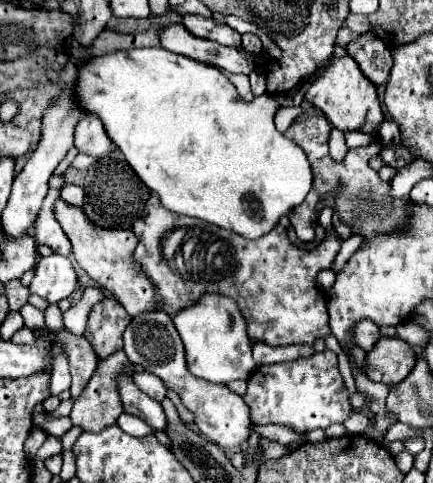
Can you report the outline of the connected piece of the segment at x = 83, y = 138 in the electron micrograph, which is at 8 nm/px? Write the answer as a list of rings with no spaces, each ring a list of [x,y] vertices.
[[[82,116],[76,124],[74,130],[74,146],[78,148],[78,152],[94,156],[94,158],[102,158],[108,156],[112,150],[112,142],[108,138],[108,134],[104,132],[102,122],[94,116]]]

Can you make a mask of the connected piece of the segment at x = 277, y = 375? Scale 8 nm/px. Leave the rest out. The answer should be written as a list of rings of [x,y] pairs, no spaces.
[[[328,348],[308,358],[258,366],[248,380],[244,400],[250,406],[254,424],[284,424],[292,426],[292,430],[298,430],[298,434],[308,434],[316,428],[326,430],[336,422],[344,424],[348,432],[360,434],[370,422],[366,414],[352,408],[350,392],[346,390],[338,370],[338,356]]]

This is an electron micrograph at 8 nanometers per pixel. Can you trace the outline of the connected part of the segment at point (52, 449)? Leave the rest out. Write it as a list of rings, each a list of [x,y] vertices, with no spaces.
[[[48,436],[46,442],[44,442],[44,444],[40,446],[40,450],[38,450],[38,460],[46,460],[46,458],[50,458],[50,456],[54,456],[54,454],[60,454],[60,452],[62,452],[60,438]]]

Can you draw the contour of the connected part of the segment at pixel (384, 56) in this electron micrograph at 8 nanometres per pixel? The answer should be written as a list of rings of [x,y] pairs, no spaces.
[[[366,32],[346,44],[346,52],[356,60],[360,70],[376,86],[382,86],[392,68],[392,56],[386,44],[372,32]]]

